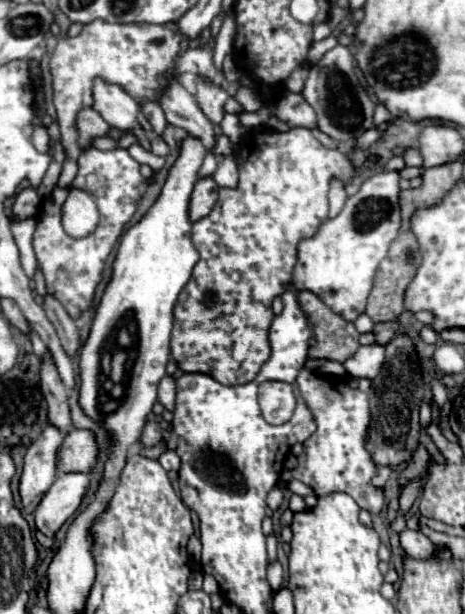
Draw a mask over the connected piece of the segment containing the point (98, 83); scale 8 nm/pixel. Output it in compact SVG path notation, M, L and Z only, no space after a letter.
M95 79L93 81L93 109L101 113L101 117L115 129L131 131L137 135L139 143L149 149L149 141L145 139L145 133L141 125L137 123L137 113L139 113L139 103L123 91L115 83L107 83L105 79Z

